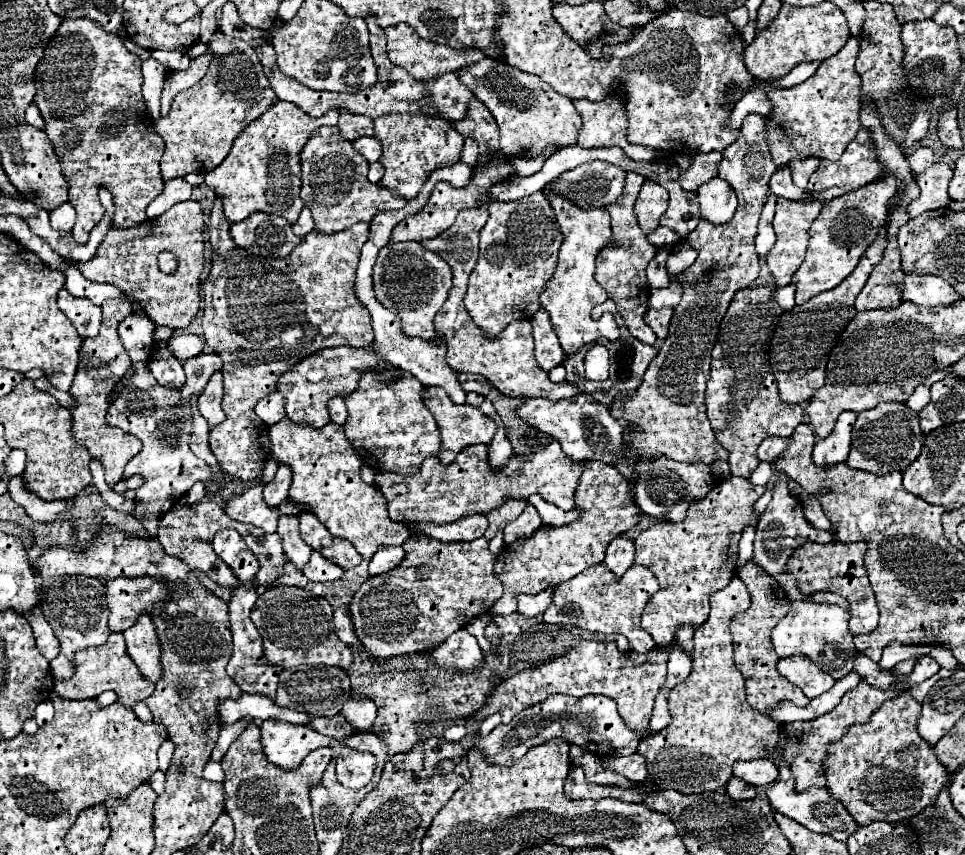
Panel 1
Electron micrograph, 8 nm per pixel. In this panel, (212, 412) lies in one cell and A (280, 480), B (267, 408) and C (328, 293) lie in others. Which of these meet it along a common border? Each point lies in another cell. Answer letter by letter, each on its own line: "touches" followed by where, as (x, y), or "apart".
A: apart
B: apart
C: touches (221, 401)

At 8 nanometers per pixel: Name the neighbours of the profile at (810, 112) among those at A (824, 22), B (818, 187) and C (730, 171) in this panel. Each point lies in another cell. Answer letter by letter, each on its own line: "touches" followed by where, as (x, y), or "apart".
A: touches (838, 50)
B: touches (843, 151)
C: touches (768, 144)

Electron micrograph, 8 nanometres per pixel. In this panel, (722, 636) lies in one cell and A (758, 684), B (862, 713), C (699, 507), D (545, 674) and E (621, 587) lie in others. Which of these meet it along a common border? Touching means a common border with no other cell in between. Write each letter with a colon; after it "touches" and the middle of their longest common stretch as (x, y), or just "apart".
A: touches (732, 647)
B: touches (775, 743)
C: touches (709, 599)
D: touches (648, 736)
E: apart

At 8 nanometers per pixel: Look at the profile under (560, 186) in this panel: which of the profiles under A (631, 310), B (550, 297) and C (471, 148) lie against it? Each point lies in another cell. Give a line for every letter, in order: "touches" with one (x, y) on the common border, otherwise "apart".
A: touches (621, 193)
B: touches (573, 201)
C: apart

